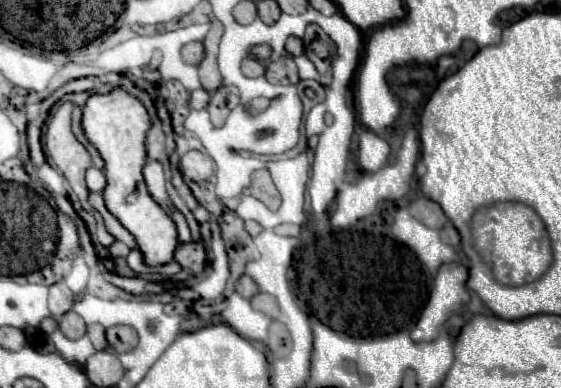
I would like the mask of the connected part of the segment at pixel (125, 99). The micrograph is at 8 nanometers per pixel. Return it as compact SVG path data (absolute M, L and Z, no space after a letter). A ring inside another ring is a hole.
M119 86L107 94L91 94L83 108L83 130L105 160L105 206L135 236L145 262L149 266L159 266L173 262L179 240L175 222L165 212L165 208L151 198L143 180L143 166L147 158L145 136L149 128L151 120L143 102Z

